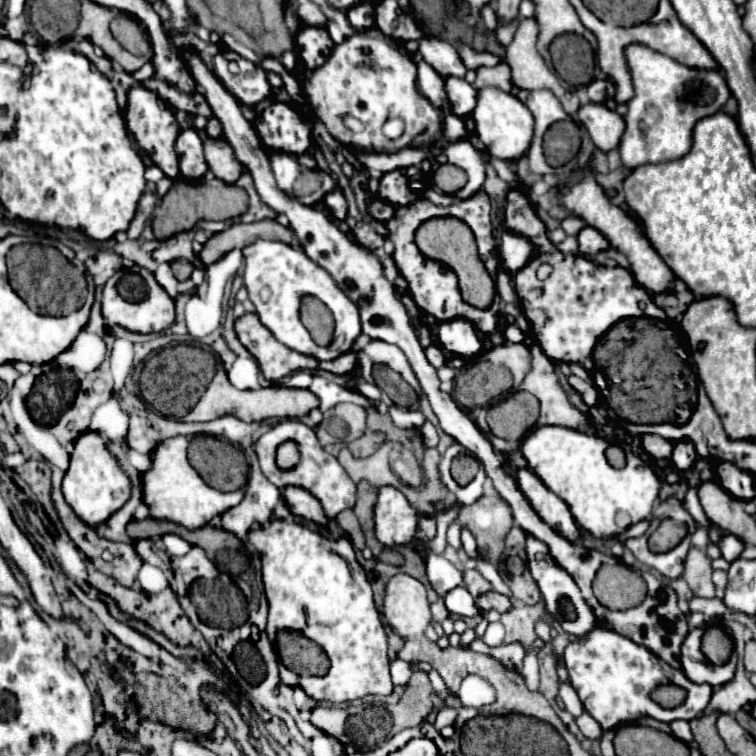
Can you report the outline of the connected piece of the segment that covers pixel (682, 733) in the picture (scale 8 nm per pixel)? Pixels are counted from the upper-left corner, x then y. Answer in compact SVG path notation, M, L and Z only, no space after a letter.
M674 720L674 722L670 722L670 728L672 728L672 734L676 738L680 738L682 742L688 744L692 740L692 732L690 732L690 726L686 720Z

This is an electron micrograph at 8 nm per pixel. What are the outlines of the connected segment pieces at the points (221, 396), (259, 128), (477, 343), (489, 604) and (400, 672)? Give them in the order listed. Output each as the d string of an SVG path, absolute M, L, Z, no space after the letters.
M218 364L218 372L214 380L210 382L208 390L200 398L200 402L182 418L184 422L208 422L226 414L232 414L244 422L260 422L266 418L302 418L310 410L318 408L320 400L316 394L310 390L300 390L300 388L286 388L286 386L268 386L268 388L258 388L258 390L238 390L230 384L226 378L226 370L222 364Z
M272 102L256 120L254 128L262 144L286 154L304 154L310 146L310 128L284 102Z
M462 318L442 322L438 326L438 340L442 348L460 356L476 356L484 348L478 330L474 330L474 326Z
M494 590L482 594L482 596L476 600L476 604L478 604L484 612L488 612L488 610L492 610L492 608L496 608L500 614L512 610L512 602L510 602L510 598L504 596L504 594L498 594L498 592L494 592Z
M394 660L390 664L390 672L392 672L392 682L394 684L406 684L410 680L410 674L412 674L412 666L408 662L402 662L402 660Z

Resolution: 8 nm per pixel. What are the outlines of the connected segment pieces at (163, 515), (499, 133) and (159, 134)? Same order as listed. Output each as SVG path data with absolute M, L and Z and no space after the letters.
M174 436L160 442L152 454L152 468L142 476L144 502L150 508L150 516L158 520L170 520L182 524L188 530L206 526L214 516L224 514L244 498L244 490L218 492L210 488L202 476L188 462L188 446L192 436Z
M484 88L478 92L478 104L472 112L472 118L476 122L476 134L486 144L488 152L500 160L520 160L526 150L530 148L532 134L534 134L534 116L530 110L508 92L502 92L498 88Z
M134 86L128 92L128 106L126 106L126 126L128 130L134 134L136 142L150 154L152 162L168 176L168 178L178 178L180 170L178 170L178 154L174 150L174 142L178 136L178 122L172 114L172 110L168 110L170 106L152 90L146 90L142 86Z

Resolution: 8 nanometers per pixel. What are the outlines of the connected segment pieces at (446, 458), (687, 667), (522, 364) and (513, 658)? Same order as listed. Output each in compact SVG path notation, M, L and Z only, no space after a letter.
M454 442L454 444L446 450L446 454L442 456L442 462L440 462L440 476L442 476L442 482L446 484L446 488L456 494L456 500L458 500L460 504L472 504L472 502L476 502L476 500L482 496L482 492L484 492L486 474L484 474L484 470L480 468L478 474L476 474L476 478L474 478L470 484L460 486L460 484L452 478L452 474L450 474L450 462L452 462L452 458L454 458L460 450L462 450L462 446L458 446L458 442Z
M694 628L684 644L682 644L682 670L684 674L696 682L696 684L710 684L714 688L724 686L726 682L734 680L734 670L736 670L736 658L732 658L728 664L724 666L714 666L710 664L702 650L700 650L700 636L702 636L702 628Z
M502 344L498 348L492 348L484 354L486 360L490 360L492 364L502 364L506 366L512 376L514 376L514 388L518 390L518 386L522 384L522 378L530 372L530 350L526 344Z
M474 640L470 644L470 648L474 652L480 652L480 654L486 654L486 656L492 656L496 658L498 662L502 662L502 666L506 666L508 670L522 670L522 660L524 660L524 654L526 650L522 648L522 644L514 642L514 644L502 644L498 648L492 648L492 646L486 646L482 640Z

